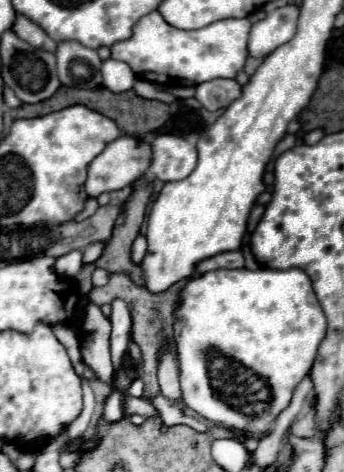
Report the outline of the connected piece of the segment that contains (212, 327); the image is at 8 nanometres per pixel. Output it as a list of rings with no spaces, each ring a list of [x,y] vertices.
[[[217,269],[213,273],[205,273],[199,277],[193,277],[187,281],[185,289],[181,291],[181,307],[177,309],[177,321],[175,321],[175,339],[177,339],[177,353],[179,353],[179,379],[181,379],[181,393],[183,401],[189,409],[195,413],[203,415],[205,419],[223,425],[227,429],[239,429],[239,431],[249,431],[249,433],[267,433],[277,415],[289,407],[291,397],[295,387],[301,383],[301,379],[311,371],[317,347],[323,341],[327,333],[327,319],[325,313],[315,297],[315,291],[311,287],[311,279],[307,277],[305,271],[301,269],[287,269],[287,271],[277,271],[277,269]]]

